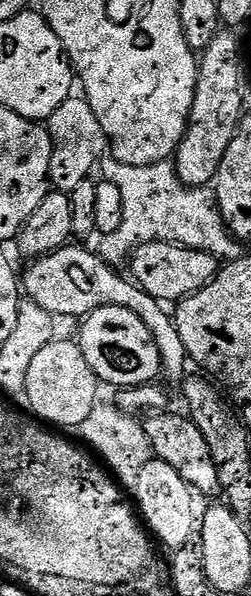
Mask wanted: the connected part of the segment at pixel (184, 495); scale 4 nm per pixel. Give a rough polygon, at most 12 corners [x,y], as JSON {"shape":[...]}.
{"shape":[[156,457],[131,491],[162,548],[191,542],[195,492]]}

